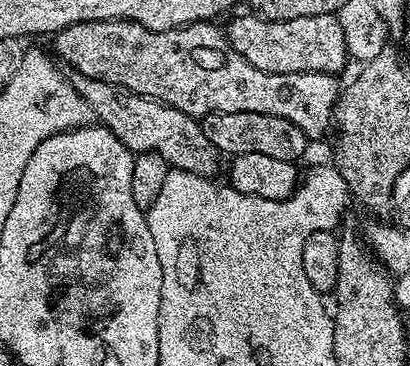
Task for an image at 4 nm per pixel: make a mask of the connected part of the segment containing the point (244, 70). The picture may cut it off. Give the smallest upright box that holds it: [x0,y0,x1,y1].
[53,20,340,141]

